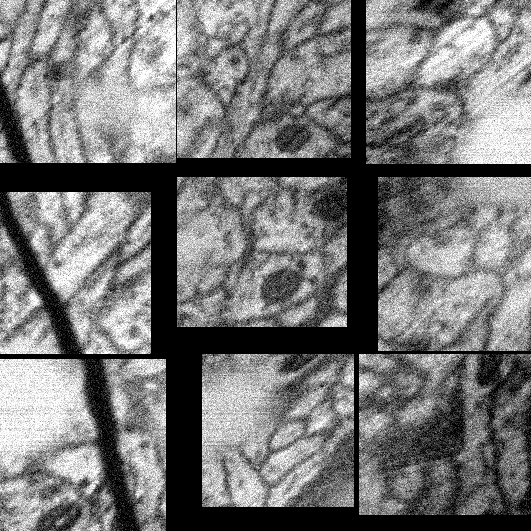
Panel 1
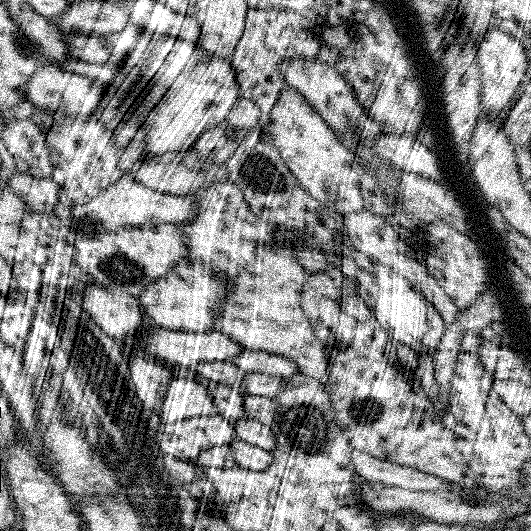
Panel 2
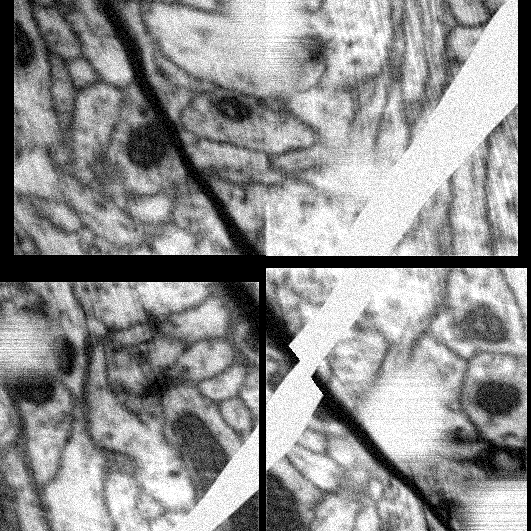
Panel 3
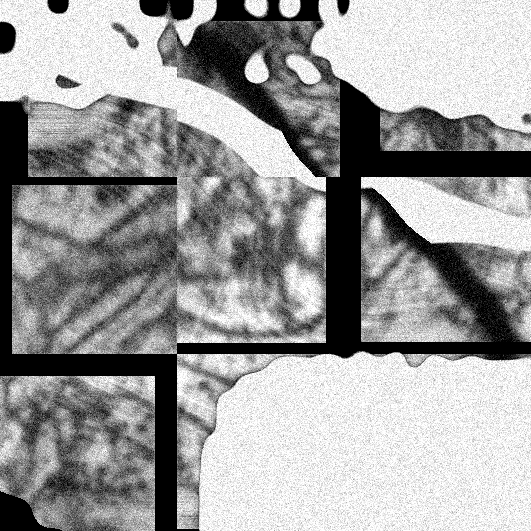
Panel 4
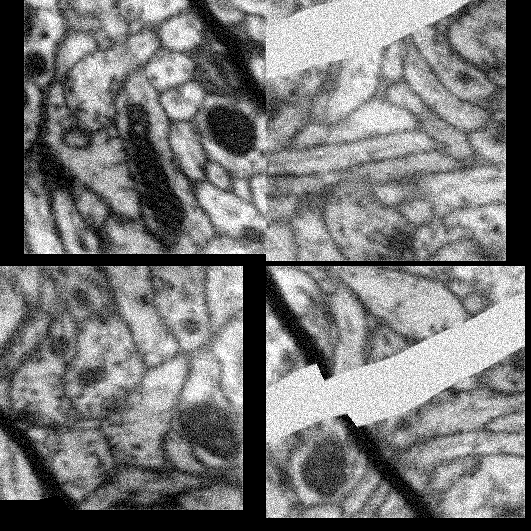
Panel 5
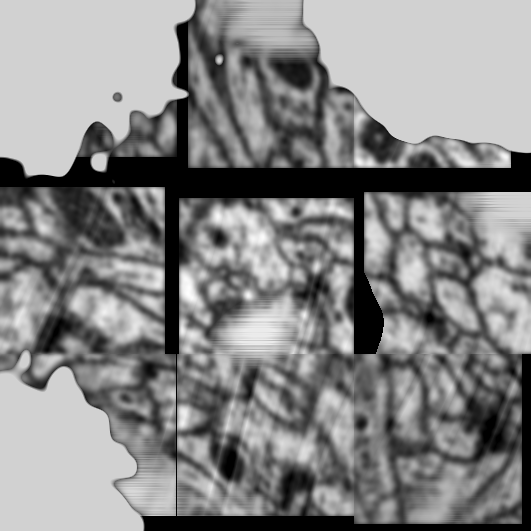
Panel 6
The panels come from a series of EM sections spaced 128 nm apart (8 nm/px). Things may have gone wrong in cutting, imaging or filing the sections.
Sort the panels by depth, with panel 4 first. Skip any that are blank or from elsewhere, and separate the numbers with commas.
4, 5, 3, 1, 6, 2

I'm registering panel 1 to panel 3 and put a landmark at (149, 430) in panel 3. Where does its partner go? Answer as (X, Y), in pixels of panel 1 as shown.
(390, 437)

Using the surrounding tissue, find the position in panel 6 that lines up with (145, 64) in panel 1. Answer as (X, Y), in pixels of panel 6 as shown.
(315, 345)

